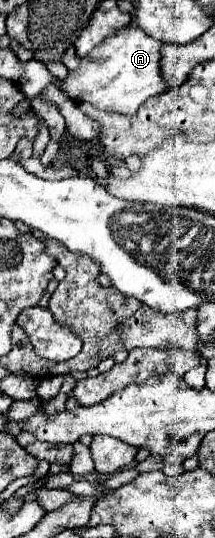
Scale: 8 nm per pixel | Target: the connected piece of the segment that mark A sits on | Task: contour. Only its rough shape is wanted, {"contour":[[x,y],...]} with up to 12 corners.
{"contour":[[135,25],[107,37],[61,87],[135,115],[171,89],[161,41]]}

